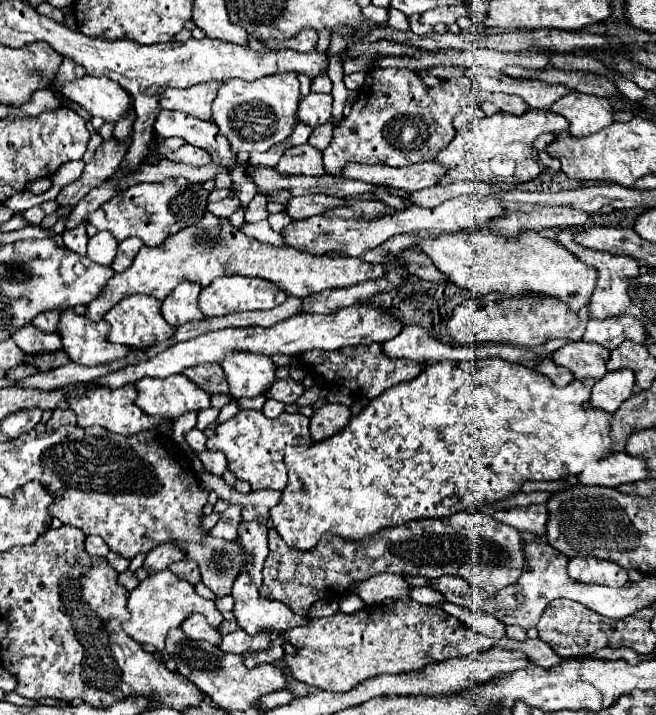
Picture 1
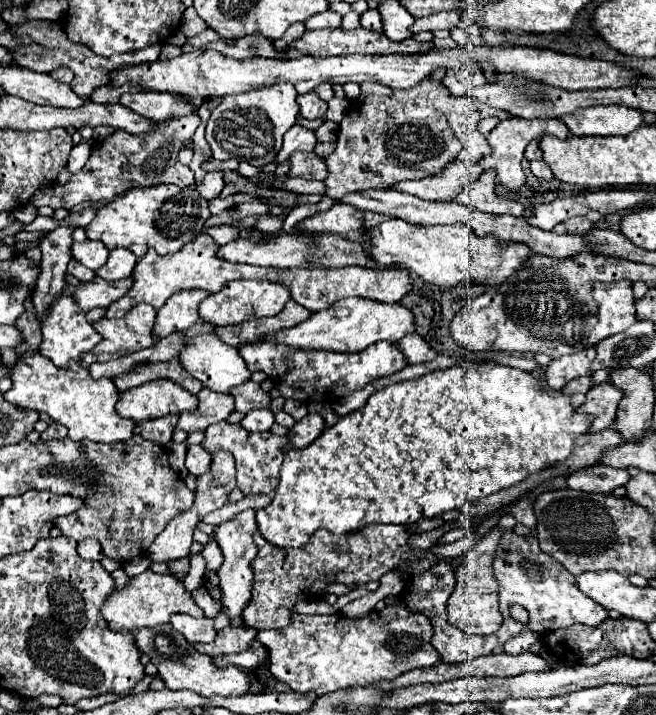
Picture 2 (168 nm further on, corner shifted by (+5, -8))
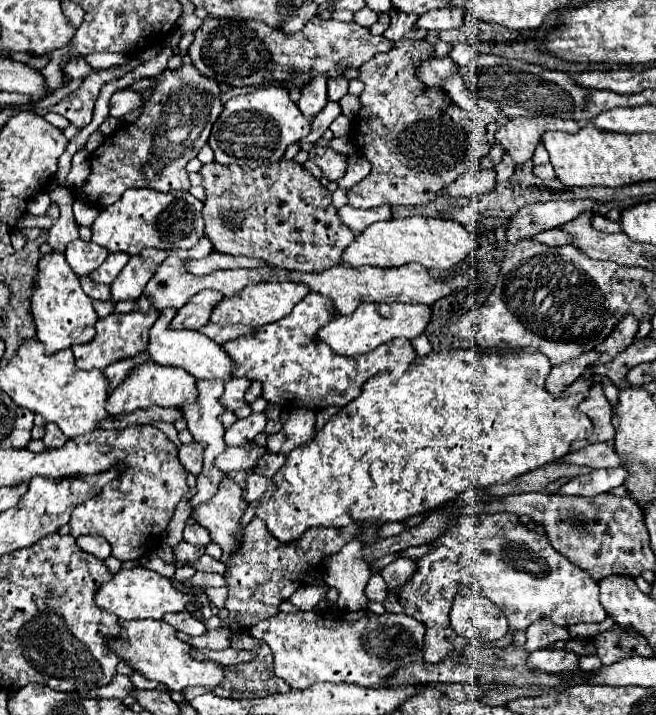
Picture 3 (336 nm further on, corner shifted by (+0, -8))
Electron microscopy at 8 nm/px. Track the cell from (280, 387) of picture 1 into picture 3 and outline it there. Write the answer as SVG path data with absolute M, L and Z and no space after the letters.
M231 379L231 381L227 381L225 383L225 393L223 393L223 397L219 399L223 405L227 405L227 409L231 409L231 411L237 411L239 407L243 407L243 405L247 405L247 401L245 401L245 393L247 393L247 389L251 387L251 381L247 381L247 379Z

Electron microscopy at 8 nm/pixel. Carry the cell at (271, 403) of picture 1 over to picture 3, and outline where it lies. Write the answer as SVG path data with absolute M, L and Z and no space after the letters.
M251 413L247 419L235 421L227 431L225 431L225 443L227 445L245 445L255 439L257 433L261 433L267 425L267 415L265 413Z

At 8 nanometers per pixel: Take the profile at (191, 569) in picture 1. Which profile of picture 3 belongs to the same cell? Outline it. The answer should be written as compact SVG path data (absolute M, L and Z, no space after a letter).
M181 541L177 547L175 547L175 561L177 563L193 563L193 561L197 561L201 555L203 555L203 547L199 547L199 545L191 545L191 543L187 543L187 541Z

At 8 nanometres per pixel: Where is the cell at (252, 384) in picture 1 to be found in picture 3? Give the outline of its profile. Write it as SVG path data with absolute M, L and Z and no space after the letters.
M167 308L161 311L159 319L155 325L149 329L149 347L147 351L151 353L151 359L159 365L171 365L171 367L181 367L187 373L191 373L195 379L221 379L229 381L231 379L231 357L223 353L223 347L211 341L209 337L203 337L199 331L185 331L185 329L170 329L170 323L177 313L177 309Z

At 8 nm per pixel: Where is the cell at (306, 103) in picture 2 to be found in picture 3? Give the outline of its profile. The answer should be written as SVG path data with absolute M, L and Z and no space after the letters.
M317 75L315 79L311 79L301 89L301 97L299 97L297 105L299 105L301 113L307 119L313 119L327 105L327 77L325 75Z

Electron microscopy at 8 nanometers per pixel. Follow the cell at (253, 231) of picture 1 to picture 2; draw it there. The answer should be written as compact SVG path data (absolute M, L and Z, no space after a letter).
M222 225L222 227L210 227L208 229L208 235L214 239L214 243L216 245L226 245L226 243L230 243L230 241L234 241L234 239L238 239L236 237L236 233L234 233L234 229L230 229L228 225Z

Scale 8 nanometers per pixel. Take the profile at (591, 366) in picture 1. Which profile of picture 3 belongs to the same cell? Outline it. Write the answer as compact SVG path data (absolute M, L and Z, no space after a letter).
M587 351L587 353L579 355L577 359L571 359L571 361L567 361L567 363L555 365L555 367L551 369L549 377L547 377L547 383L545 383L547 391L549 391L551 395L559 397L573 381L577 381L577 379L585 373L585 369L587 369L591 363L597 361L597 357L599 357L597 351Z

